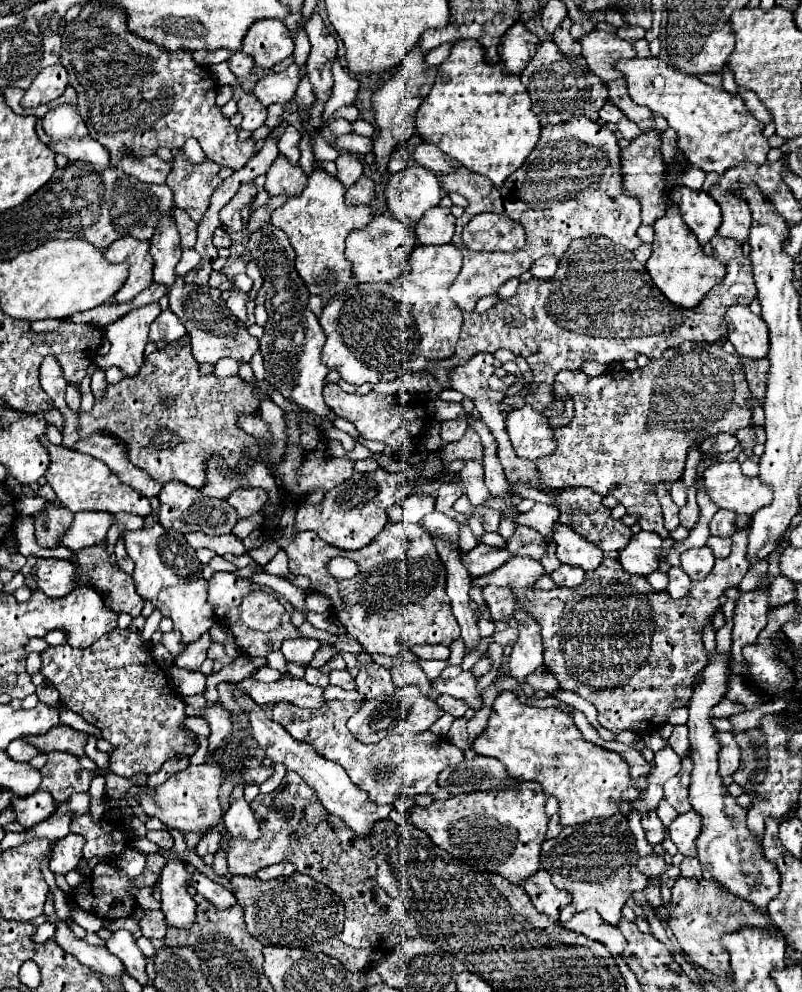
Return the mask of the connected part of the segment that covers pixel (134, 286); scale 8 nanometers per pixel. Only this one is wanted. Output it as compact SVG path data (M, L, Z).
M123 237L107 247L105 257L111 263L127 261L131 265L125 285L115 295L115 301L129 303L137 293L147 289L153 281L153 257L149 253L149 241L139 241L135 237Z

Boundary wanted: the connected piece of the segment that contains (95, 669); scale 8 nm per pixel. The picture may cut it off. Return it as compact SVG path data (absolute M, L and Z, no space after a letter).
M113 629L109 637L103 637L103 641L95 641L87 649L73 649L69 645L63 645L63 649L47 649L41 653L43 667L41 673L45 679L57 687L61 701L75 713L79 713L87 723L101 729L103 739L107 739L115 751L111 753L111 771L121 777L133 777L137 773L157 773L161 765L179 755L193 755L197 751L197 743L191 741L191 737L181 729L185 719L185 703L183 699L167 687L167 675L159 669L159 665L153 661L151 651L147 649L147 643L141 639L141 635L129 631L129 629Z

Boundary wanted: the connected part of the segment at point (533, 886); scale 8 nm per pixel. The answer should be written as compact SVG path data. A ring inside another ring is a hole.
M539 869L533 877L529 877L525 883L523 883L527 895L531 897L533 905L545 913L545 915L551 915L551 917L559 917L561 909L571 903L571 897L567 891L561 891L557 889L553 883L551 883L551 875L545 871L545 869Z

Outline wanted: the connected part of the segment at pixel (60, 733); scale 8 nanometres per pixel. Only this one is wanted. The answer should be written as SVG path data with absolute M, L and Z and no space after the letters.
M59 725L55 729L51 729L45 735L37 735L37 737L25 737L25 741L29 741L31 745L35 745L39 751L43 753L51 753L51 751L67 751L73 753L75 757L85 757L85 743L87 743L87 735L79 733L67 725Z

